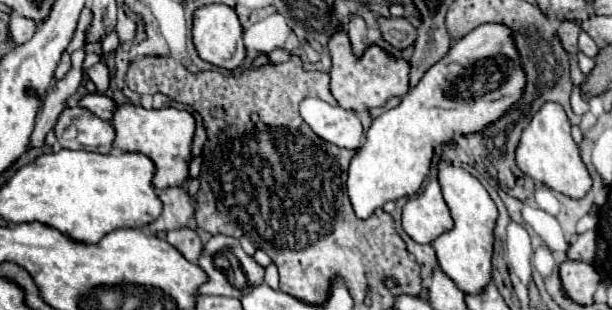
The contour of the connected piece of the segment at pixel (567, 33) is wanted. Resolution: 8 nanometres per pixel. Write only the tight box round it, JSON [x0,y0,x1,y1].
[556,21,580,55]

